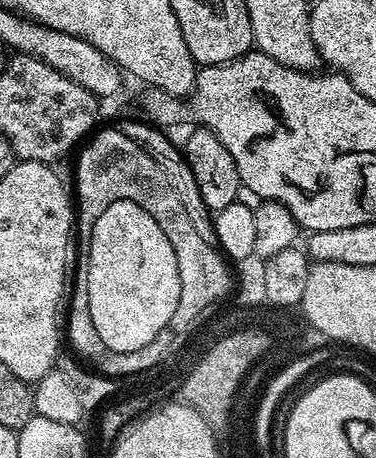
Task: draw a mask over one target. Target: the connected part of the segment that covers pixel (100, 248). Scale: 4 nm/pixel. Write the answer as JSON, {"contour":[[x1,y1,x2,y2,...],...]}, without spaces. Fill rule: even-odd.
{"contour":[[127,198,109,204,95,218,88,264,85,301,97,328,97,336,107,350,118,354,145,348,173,320,177,300,181,300,181,276,177,272,177,252,157,228,157,220]]}

